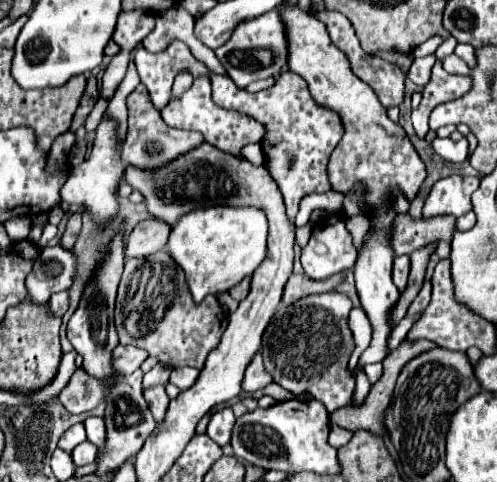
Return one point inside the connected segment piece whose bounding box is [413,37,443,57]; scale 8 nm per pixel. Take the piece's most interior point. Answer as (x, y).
(430, 46)

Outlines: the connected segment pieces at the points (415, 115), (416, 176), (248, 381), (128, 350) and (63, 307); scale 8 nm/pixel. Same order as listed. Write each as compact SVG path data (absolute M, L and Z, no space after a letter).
M437 61L433 67L433 73L431 73L431 81L423 89L423 99L421 99L419 107L413 109L413 113L411 113L415 133L419 137L425 137L429 131L429 125L427 125L429 113L435 109L435 105L451 101L451 99L459 99L469 89L471 89L471 77L451 75L451 73L443 71L441 61Z
M287 7L281 13L281 19L287 27L287 39L291 39L289 69L309 83L309 91L315 101L339 113L345 127L345 135L329 161L331 189L337 193L351 193L357 183L363 183L363 187L367 187L365 213L369 217L379 209L389 207L397 193L407 201L413 201L427 177L427 171L403 127L387 117L387 111L379 103L375 91L353 75L347 55L331 43L329 33L319 19L299 7Z
M257 353L257 355L251 359L251 363L249 363L247 371L245 371L245 377L243 377L241 387L243 387L243 391L257 391L257 389L267 387L271 381L273 381L271 375L269 375L269 373L265 371L265 367L263 367L261 353Z
M119 345L113 351L113 363L115 363L115 373L117 375L129 375L135 369L141 367L141 363L149 357L145 349L133 347L133 345Z
M61 291L61 293L51 295L49 305L51 305L51 311L53 311L55 315L63 317L63 315L65 315L65 311L69 309L69 291Z

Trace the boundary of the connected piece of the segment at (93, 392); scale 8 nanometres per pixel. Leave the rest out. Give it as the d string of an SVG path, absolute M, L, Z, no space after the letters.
M79 367L71 377L69 385L61 391L59 399L63 407L67 407L67 411L77 415L95 409L105 399L105 395L107 387L103 387L99 379L91 379L91 375L83 373L83 367Z

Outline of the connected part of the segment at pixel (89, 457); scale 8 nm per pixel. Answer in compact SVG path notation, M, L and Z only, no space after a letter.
M83 441L81 445L77 445L71 453L75 465L87 465L87 463L93 463L95 457L97 457L97 447L89 441Z

